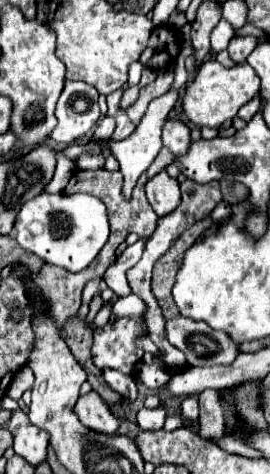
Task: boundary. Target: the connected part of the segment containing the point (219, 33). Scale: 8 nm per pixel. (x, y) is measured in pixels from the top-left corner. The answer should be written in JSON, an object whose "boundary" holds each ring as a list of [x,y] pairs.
{"boundary":[[[225,18],[219,20],[219,24],[213,28],[211,32],[211,52],[221,52],[221,50],[227,50],[231,38],[235,36],[235,28],[231,26],[231,22],[227,22]]]}

